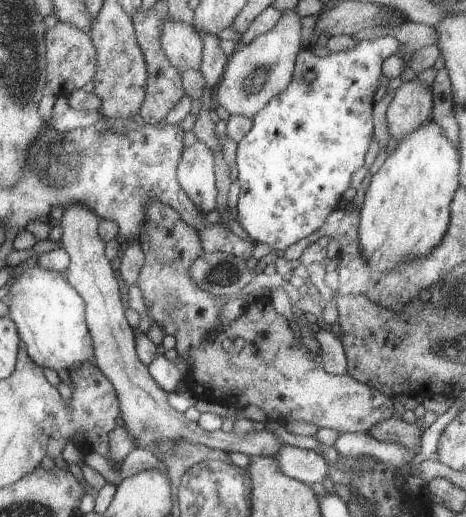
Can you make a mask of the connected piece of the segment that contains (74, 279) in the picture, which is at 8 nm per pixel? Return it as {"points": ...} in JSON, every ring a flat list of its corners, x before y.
{"points":[[80,202,68,204,63,209,59,224,62,226,60,243,68,252,70,263,67,278,70,285,85,300,86,321,91,331,95,349,95,364,112,382,120,398,122,421,128,435,135,440,136,448,151,452,168,454,181,440,189,444,201,445,210,449,244,453,250,457,271,458,284,445,268,430,254,430,246,434,226,433,223,430,204,431,196,422,188,420,184,412,178,412,168,404,168,393,164,391,150,375,148,366,141,361,134,347,134,333,126,321,124,303,120,297,120,287,112,271,110,261,106,259,104,243,98,235,100,216]]}

